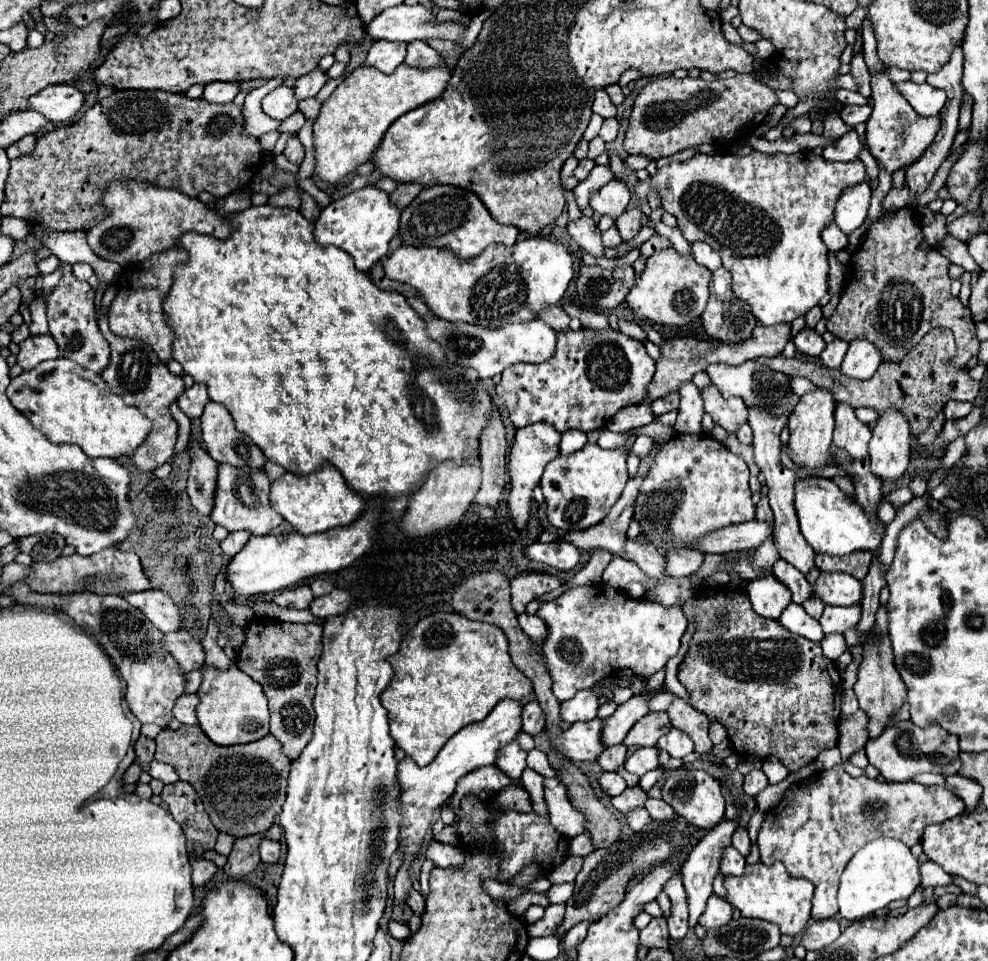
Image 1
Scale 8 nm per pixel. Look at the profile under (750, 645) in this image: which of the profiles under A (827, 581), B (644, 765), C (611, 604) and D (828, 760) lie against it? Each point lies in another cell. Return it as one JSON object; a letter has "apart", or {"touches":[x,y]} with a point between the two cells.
{"A":"apart","B":"apart","C":{"touches":[685,614]},"D":{"touches":[824,750]}}

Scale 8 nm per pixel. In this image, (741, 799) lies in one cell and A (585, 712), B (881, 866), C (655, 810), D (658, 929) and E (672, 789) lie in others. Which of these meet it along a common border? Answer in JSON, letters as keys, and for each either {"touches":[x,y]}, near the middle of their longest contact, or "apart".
{"A":"apart","B":"apart","C":"apart","D":"apart","E":{"touches":[722,795]}}

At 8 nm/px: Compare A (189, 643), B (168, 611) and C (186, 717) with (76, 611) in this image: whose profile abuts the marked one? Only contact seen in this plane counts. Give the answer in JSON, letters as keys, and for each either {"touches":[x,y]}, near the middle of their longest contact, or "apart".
{"A":{"touches":[172,655]},"B":{"touches":[143,615]},"C":{"touches":[175,703]}}

